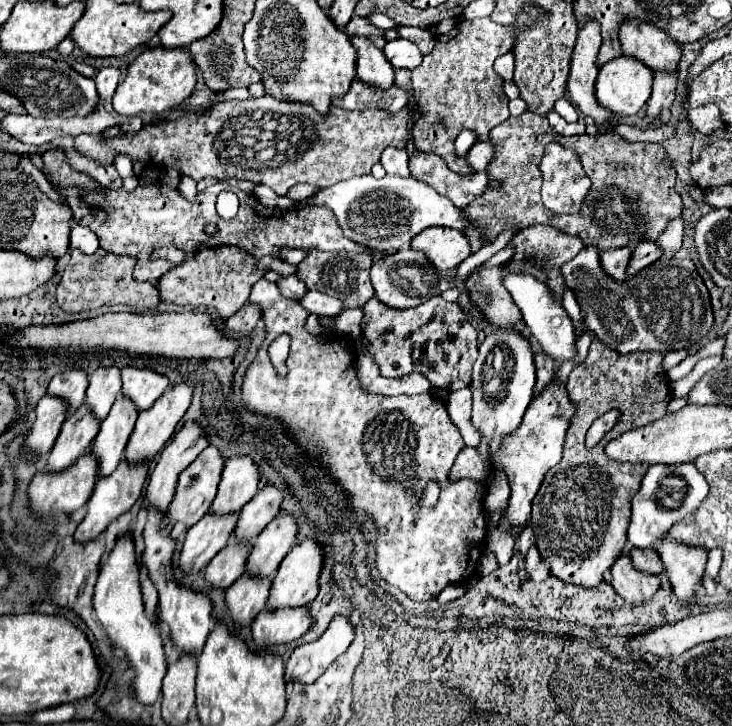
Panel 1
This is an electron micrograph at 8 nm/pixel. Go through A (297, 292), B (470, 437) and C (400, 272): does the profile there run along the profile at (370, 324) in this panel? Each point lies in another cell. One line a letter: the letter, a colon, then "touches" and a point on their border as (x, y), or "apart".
A: apart
B: touches (457, 390)
C: touches (404, 307)

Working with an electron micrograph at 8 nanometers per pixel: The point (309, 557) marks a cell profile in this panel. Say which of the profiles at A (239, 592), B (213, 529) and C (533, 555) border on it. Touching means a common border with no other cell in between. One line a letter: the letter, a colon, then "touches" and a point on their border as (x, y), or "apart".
A: touches (269, 592)
B: apart
C: apart

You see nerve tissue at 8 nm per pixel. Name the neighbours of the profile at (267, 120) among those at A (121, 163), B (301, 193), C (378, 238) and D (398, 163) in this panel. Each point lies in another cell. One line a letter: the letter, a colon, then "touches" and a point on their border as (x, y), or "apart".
A: touches (125, 153)
B: touches (304, 183)
C: touches (346, 179)
D: touches (389, 146)

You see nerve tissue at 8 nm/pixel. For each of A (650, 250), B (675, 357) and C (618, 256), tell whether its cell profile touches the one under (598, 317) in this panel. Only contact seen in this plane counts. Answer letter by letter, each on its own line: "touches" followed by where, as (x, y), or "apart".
A: touches (645, 266)
B: touches (677, 349)
C: touches (606, 273)

